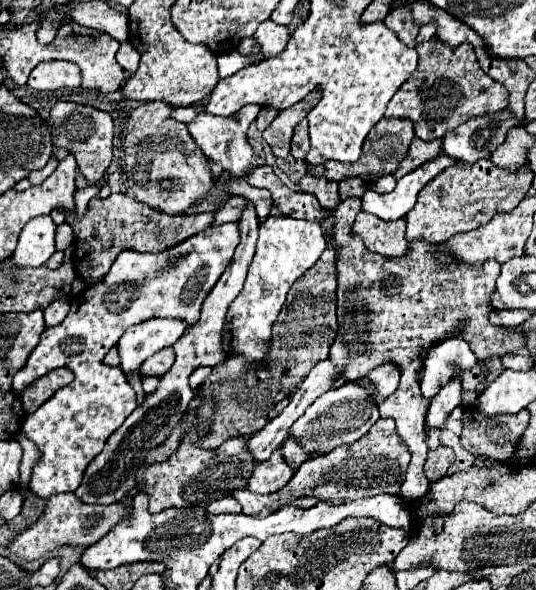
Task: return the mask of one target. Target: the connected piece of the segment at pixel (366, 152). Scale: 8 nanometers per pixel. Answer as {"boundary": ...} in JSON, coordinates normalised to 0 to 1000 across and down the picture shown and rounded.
{"boundary":[[[713,200],[694,220],[690,227],[683,231],[679,237],[679,251],[675,251],[675,264],[672,271],[664,271],[660,278],[631,278],[631,275],[608,275],[604,285],[608,285],[608,302],[612,305],[623,305],[623,308],[634,308],[642,302],[675,302],[683,315],[694,315],[709,298],[716,295],[731,295],[739,288],[739,281],[746,278],[746,271],[757,264],[761,258],[761,247],[772,234],[772,217],[769,217],[769,203],[757,203],[757,200]]]}

